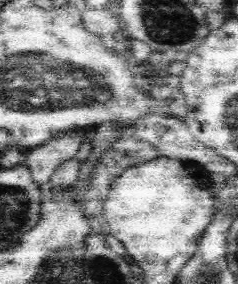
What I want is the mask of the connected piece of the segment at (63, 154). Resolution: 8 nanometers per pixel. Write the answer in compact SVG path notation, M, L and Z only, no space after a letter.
M67 133L63 137L50 139L39 147L30 148L31 151L26 150L23 163L29 168L35 185L47 183L61 164L77 155L83 143L87 143L85 137Z

